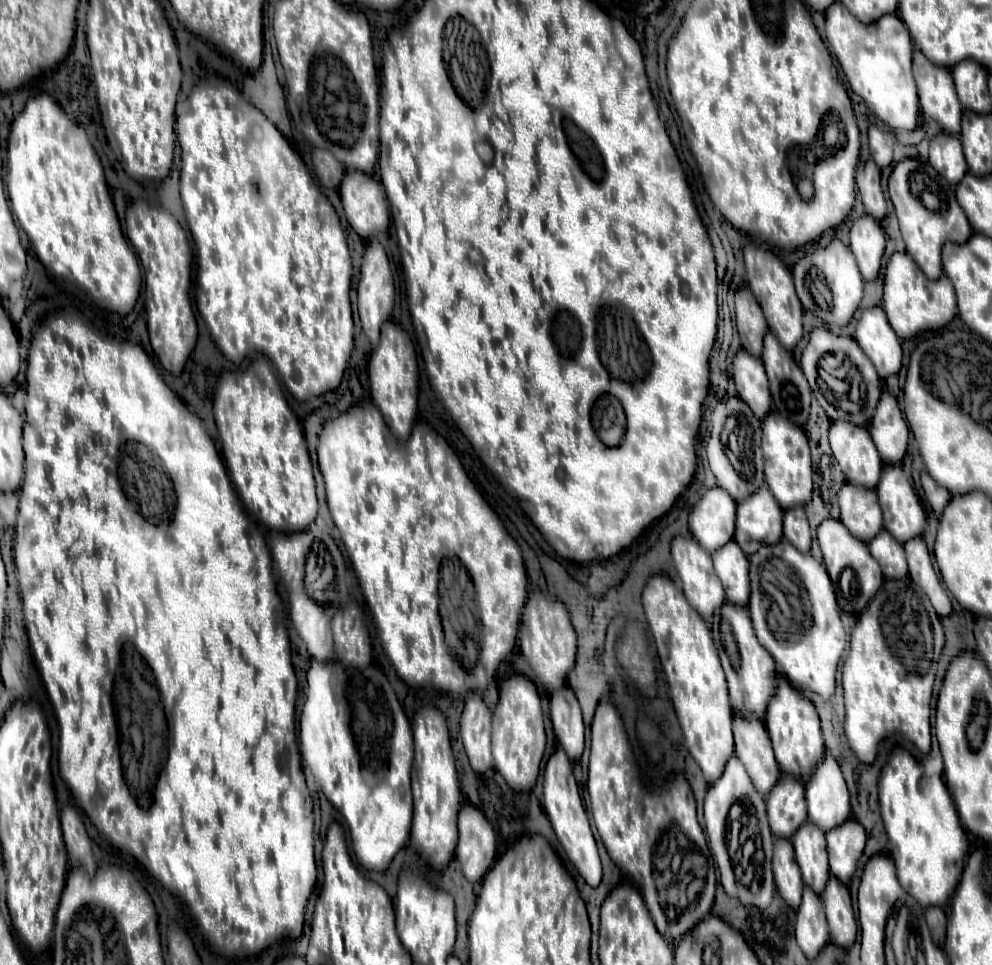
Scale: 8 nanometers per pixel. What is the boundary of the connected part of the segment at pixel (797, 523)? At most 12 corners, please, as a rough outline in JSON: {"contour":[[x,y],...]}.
{"contour":[[803,506],[785,510],[783,536],[801,552],[811,550]]}

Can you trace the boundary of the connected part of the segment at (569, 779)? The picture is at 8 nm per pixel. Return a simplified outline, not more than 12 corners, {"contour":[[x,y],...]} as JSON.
{"contour":[[565,750],[543,772],[543,808],[589,886],[601,858]]}

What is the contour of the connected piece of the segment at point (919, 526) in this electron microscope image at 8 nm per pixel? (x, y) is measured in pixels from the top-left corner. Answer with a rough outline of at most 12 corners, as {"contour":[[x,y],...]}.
{"contour":[[899,464],[883,466],[883,528],[899,542],[923,532],[925,508]]}

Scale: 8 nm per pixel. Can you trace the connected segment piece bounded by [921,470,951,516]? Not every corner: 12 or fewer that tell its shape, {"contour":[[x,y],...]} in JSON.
{"contour":[[927,470],[921,472],[927,502],[941,516],[951,500],[949,490],[937,486]]}

